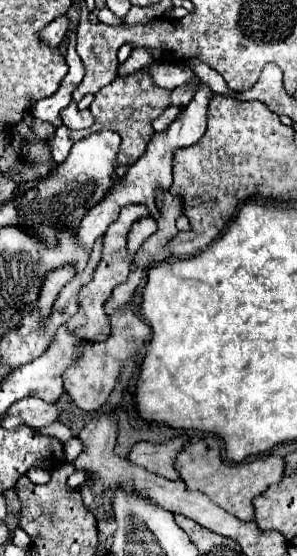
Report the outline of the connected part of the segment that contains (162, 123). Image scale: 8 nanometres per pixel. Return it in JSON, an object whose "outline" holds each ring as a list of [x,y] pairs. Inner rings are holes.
{"outline":[[[173,105],[167,107],[167,109],[153,121],[153,129],[155,129],[155,131],[165,131],[171,123],[173,123]]]}

